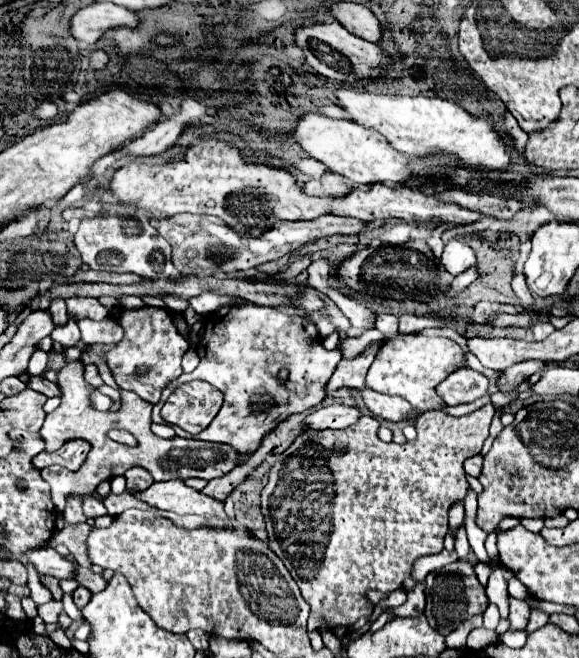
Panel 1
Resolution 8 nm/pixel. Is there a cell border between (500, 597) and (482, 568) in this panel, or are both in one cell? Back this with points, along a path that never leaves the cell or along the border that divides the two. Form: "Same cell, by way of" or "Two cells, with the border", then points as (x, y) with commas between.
Two cells, with the border (486, 586), (491, 573), (494, 571), (494, 569), (501, 566)

